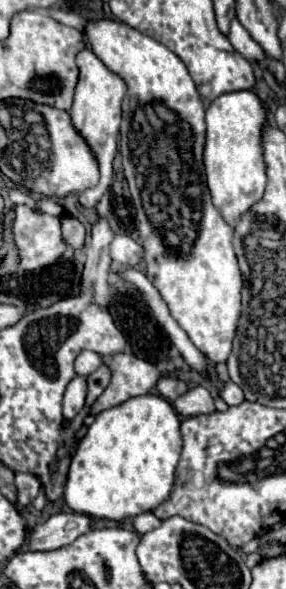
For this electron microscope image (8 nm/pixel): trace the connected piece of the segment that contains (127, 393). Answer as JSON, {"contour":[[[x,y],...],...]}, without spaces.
{"contour":[[[127,352],[105,356],[103,362],[111,370],[111,382],[103,390],[103,394],[93,402],[93,416],[107,408],[113,408],[115,404],[121,404],[123,400],[151,392],[161,376],[155,364]]]}

